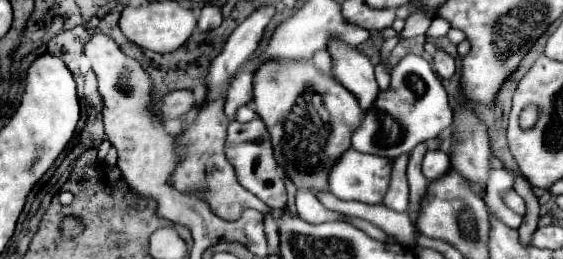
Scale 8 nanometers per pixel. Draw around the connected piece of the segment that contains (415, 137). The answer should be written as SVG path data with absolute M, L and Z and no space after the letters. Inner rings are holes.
M409 54L393 68L389 90L381 92L379 98L375 100L373 108L361 118L361 126L353 132L351 142L353 142L353 148L359 150L359 152L377 154L377 156L385 156L385 158L393 160L393 158L397 158L397 156L401 156L405 152L411 152L417 144L433 140L439 134L447 132L451 122L453 122L453 112L451 112L451 106L449 106L449 96L447 96L445 88L441 86L437 74L433 72L431 64L421 56Z

